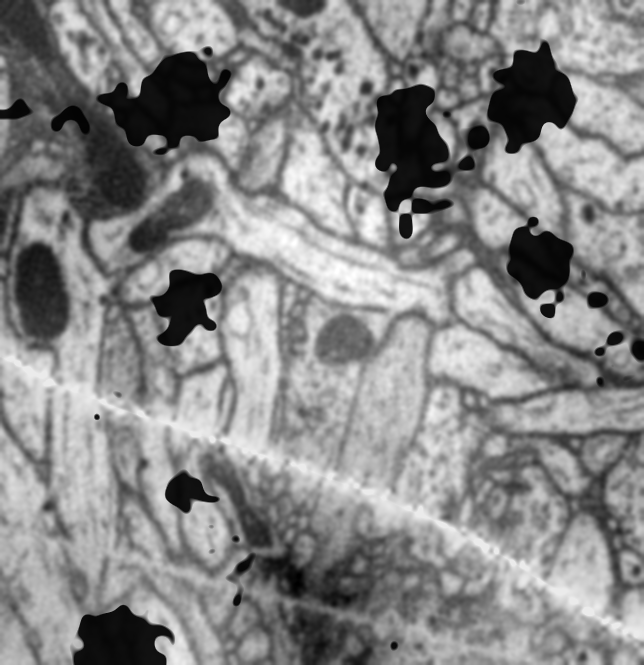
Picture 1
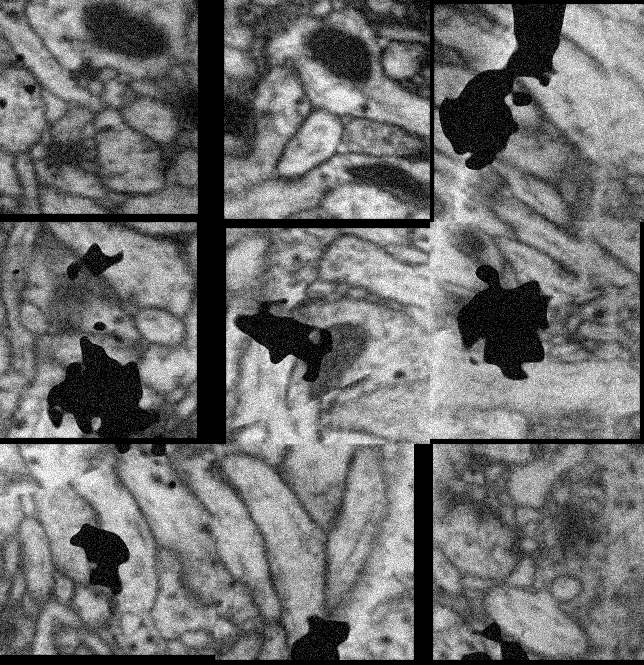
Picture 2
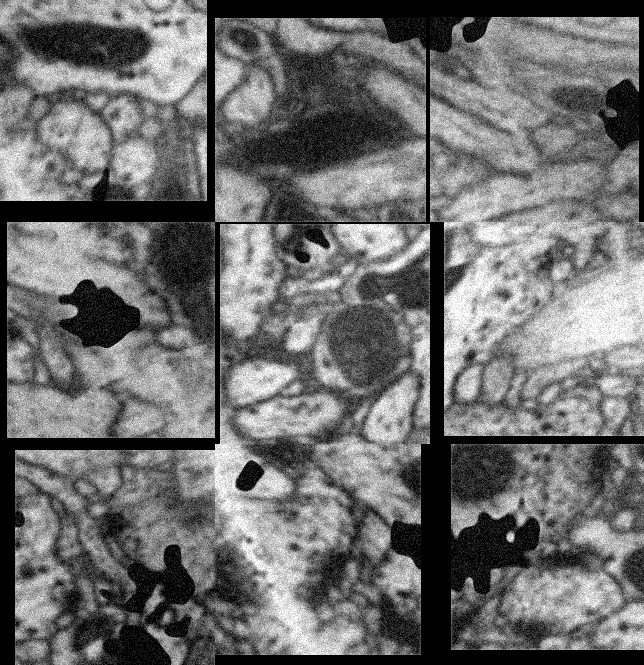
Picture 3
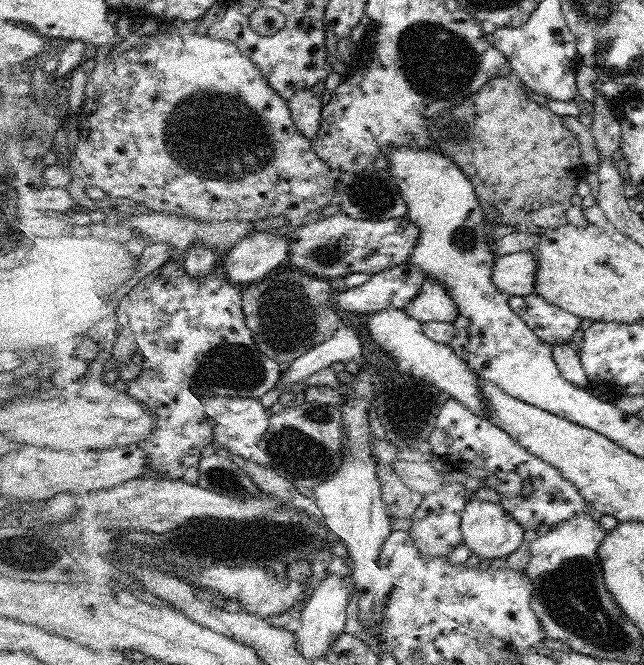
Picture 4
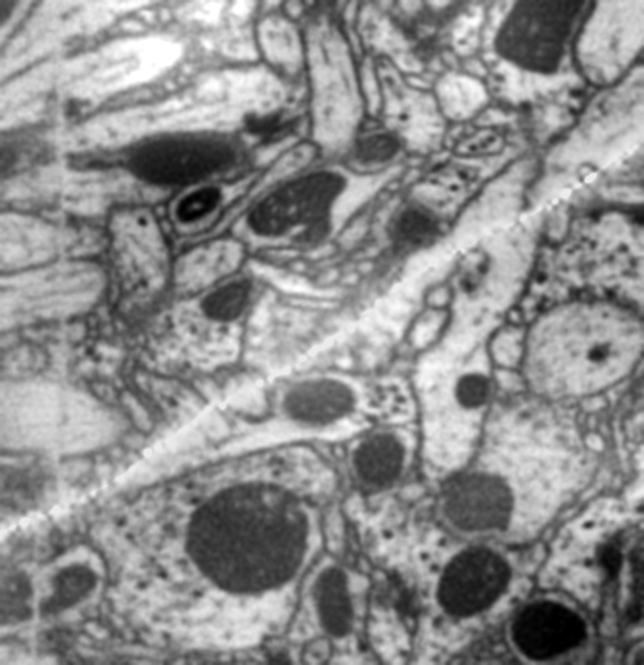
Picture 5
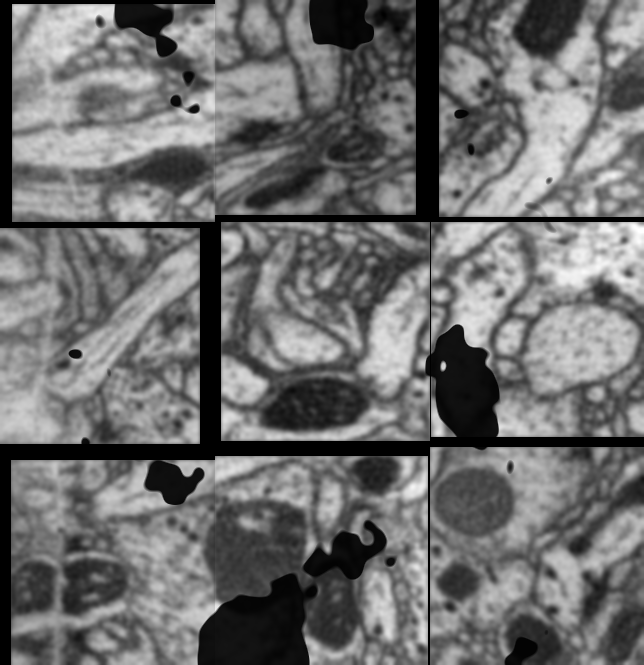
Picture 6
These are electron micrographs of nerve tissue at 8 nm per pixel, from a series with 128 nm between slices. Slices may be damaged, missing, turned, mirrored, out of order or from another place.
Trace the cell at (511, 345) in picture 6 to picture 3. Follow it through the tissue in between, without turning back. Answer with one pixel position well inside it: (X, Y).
(140, 419)

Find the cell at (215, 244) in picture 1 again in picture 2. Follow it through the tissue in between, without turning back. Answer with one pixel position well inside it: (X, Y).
(317, 140)

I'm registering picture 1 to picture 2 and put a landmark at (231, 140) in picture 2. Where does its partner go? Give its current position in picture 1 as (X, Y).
(157, 197)

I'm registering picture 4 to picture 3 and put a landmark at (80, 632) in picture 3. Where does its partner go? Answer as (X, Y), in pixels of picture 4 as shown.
(639, 67)

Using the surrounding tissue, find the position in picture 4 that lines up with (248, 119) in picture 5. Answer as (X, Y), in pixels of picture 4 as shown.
(282, 569)

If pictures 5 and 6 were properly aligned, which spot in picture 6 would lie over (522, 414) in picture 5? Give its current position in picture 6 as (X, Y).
(535, 404)

